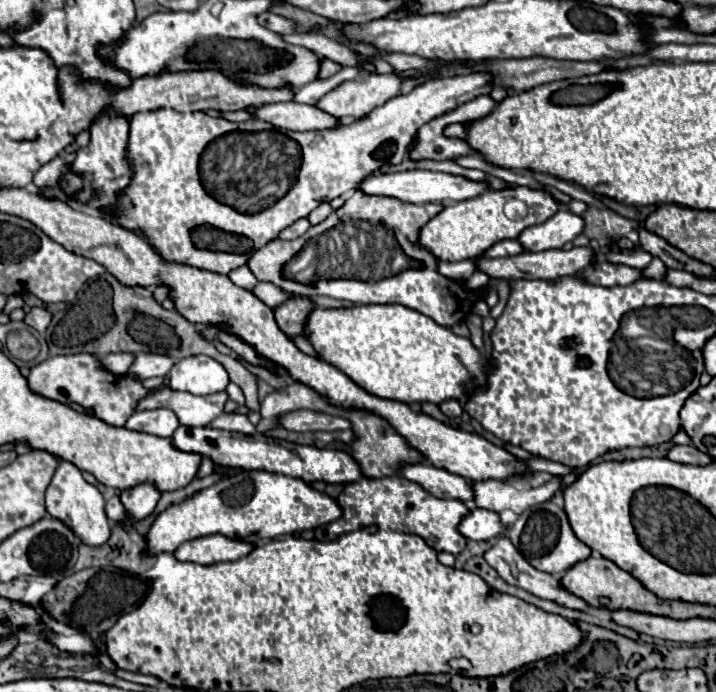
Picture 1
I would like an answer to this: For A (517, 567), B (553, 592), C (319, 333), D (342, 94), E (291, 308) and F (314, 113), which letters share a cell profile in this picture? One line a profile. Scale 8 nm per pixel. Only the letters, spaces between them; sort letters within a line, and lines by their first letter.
A B
C
D
E
F

